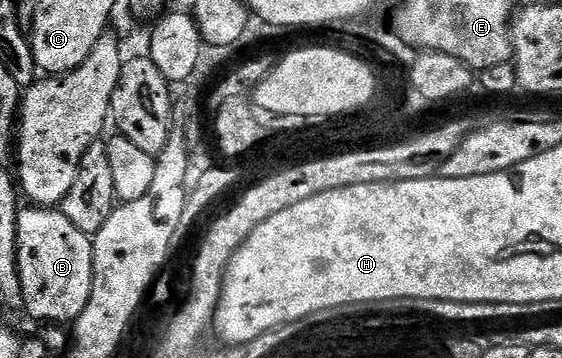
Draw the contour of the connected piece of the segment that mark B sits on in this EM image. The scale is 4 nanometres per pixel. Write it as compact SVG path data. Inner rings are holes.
M25 206L18 214L17 260L24 311L29 311L40 322L62 326L76 322L91 298L91 237L83 234L83 230L75 230L56 207Z

